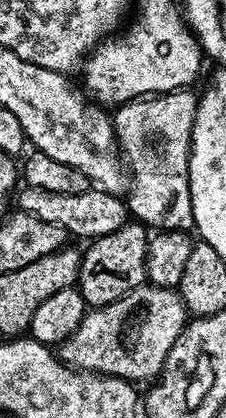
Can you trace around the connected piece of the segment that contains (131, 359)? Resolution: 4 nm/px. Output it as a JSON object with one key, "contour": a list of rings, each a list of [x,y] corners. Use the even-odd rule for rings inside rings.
{"contour":[[[144,283],[108,305],[91,307],[83,314],[79,328],[62,342],[61,357],[66,364],[82,369],[85,373],[101,373],[104,377],[119,377],[122,381],[151,383],[158,378],[173,343],[181,335],[189,314],[175,289]]]}

